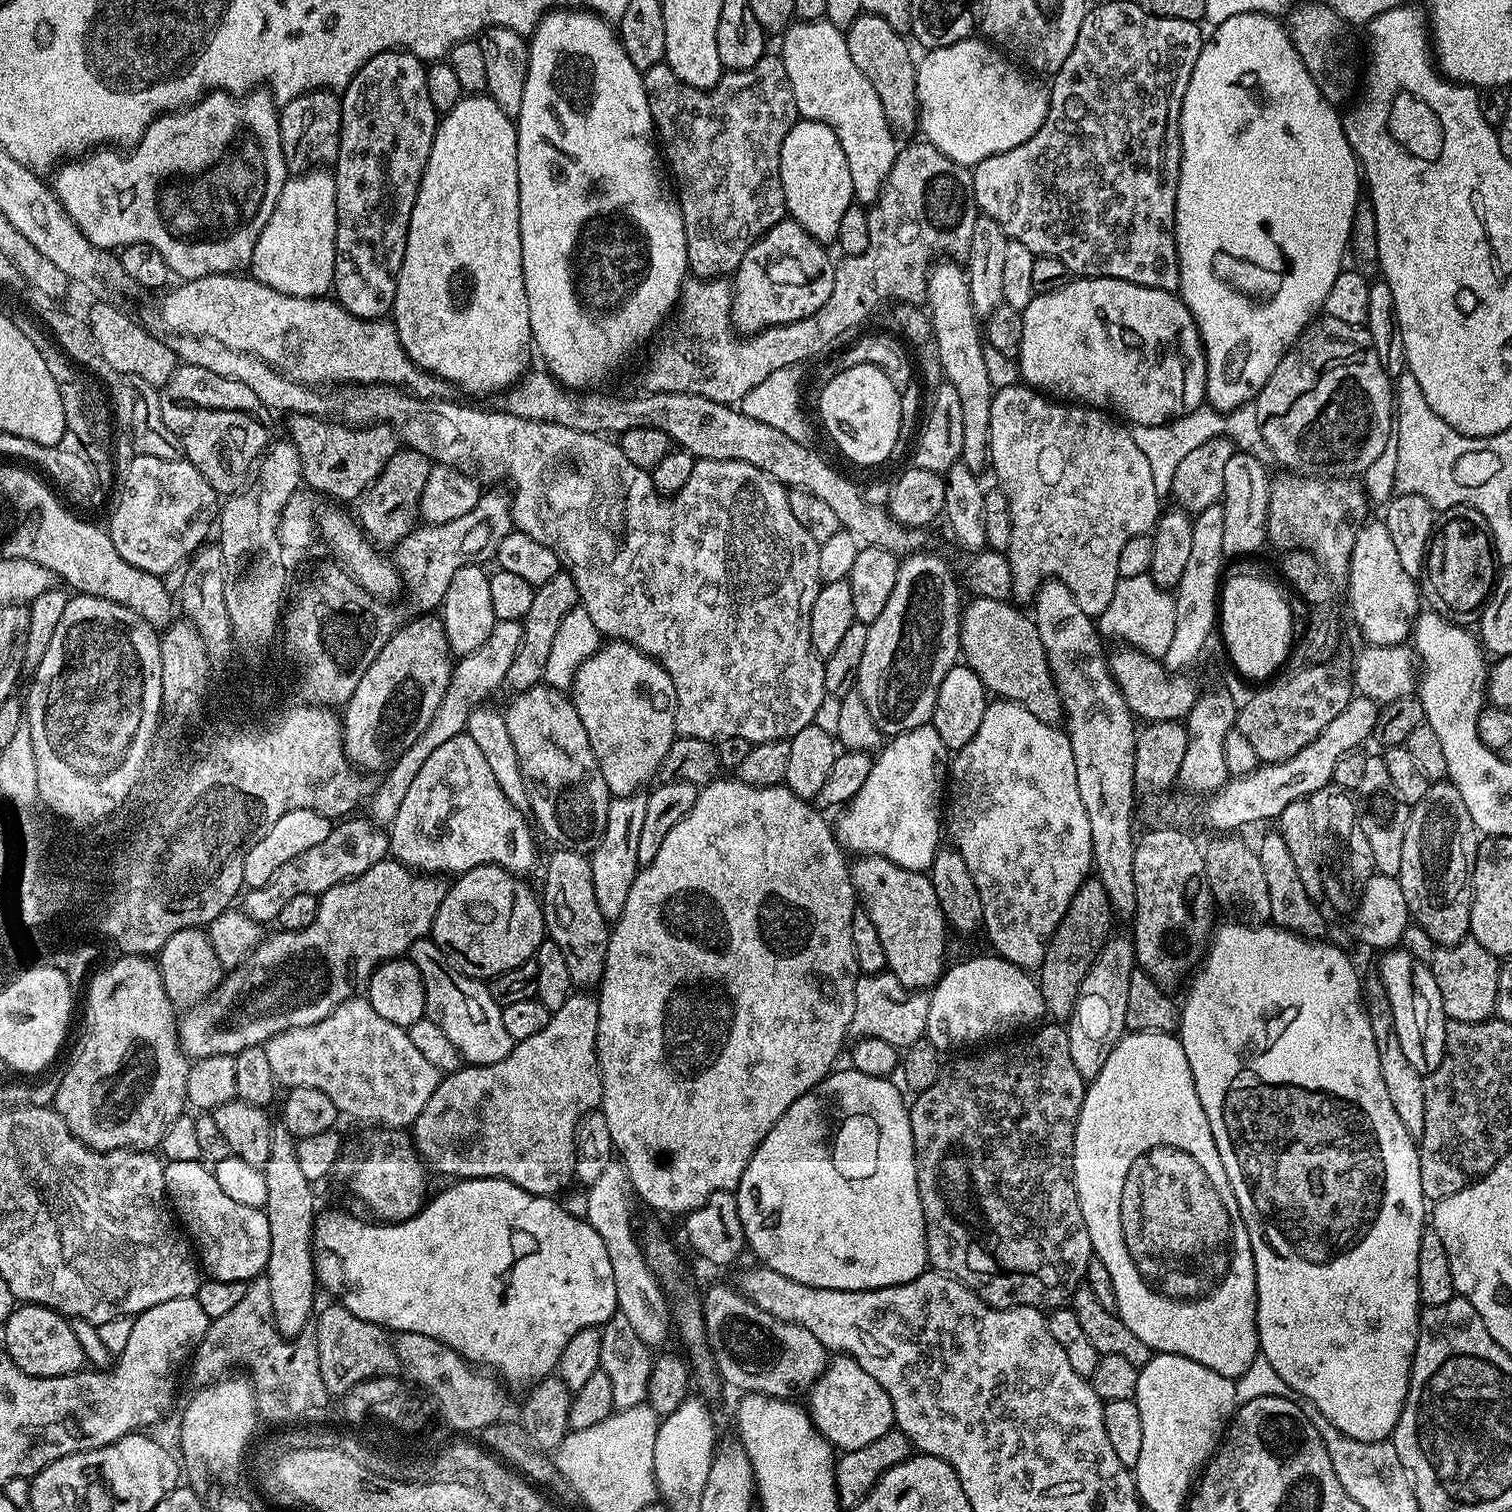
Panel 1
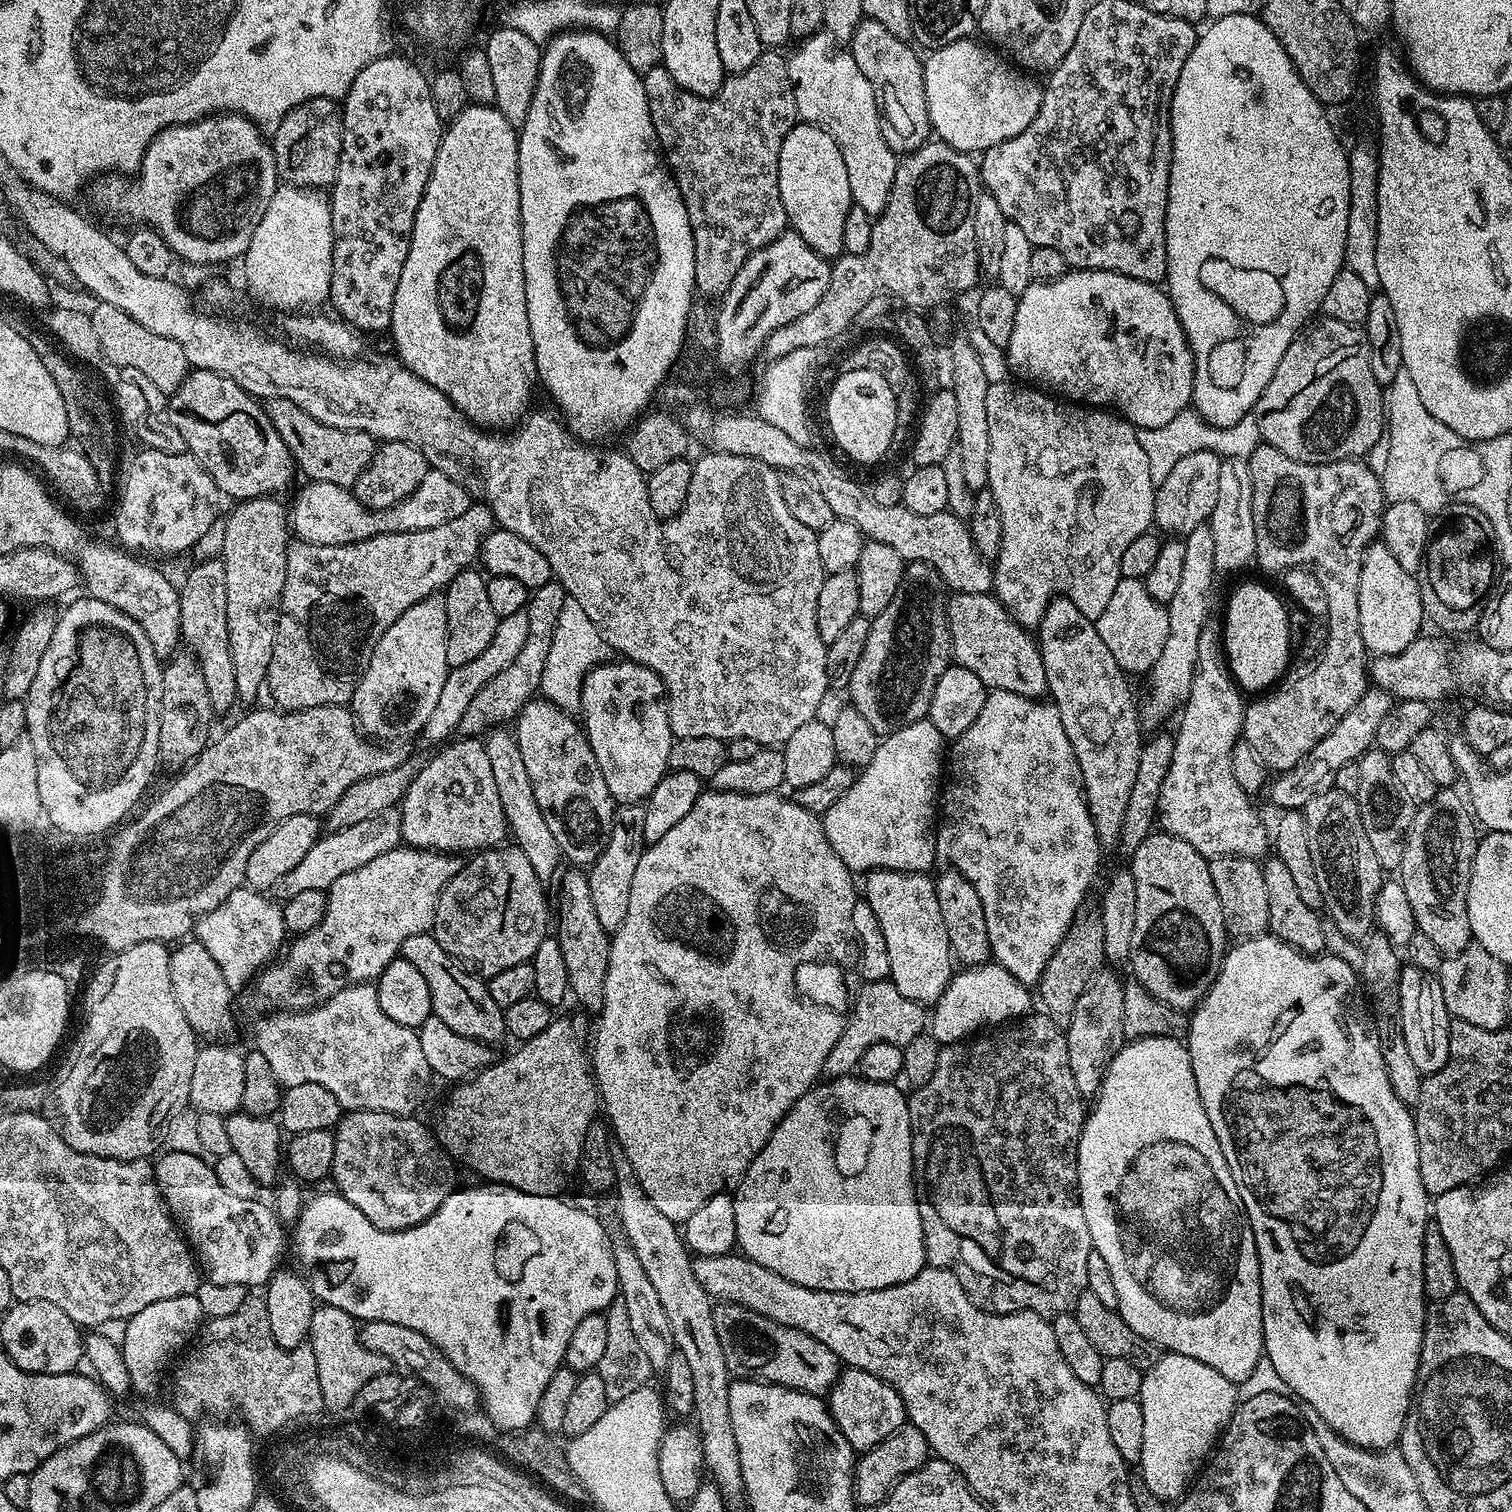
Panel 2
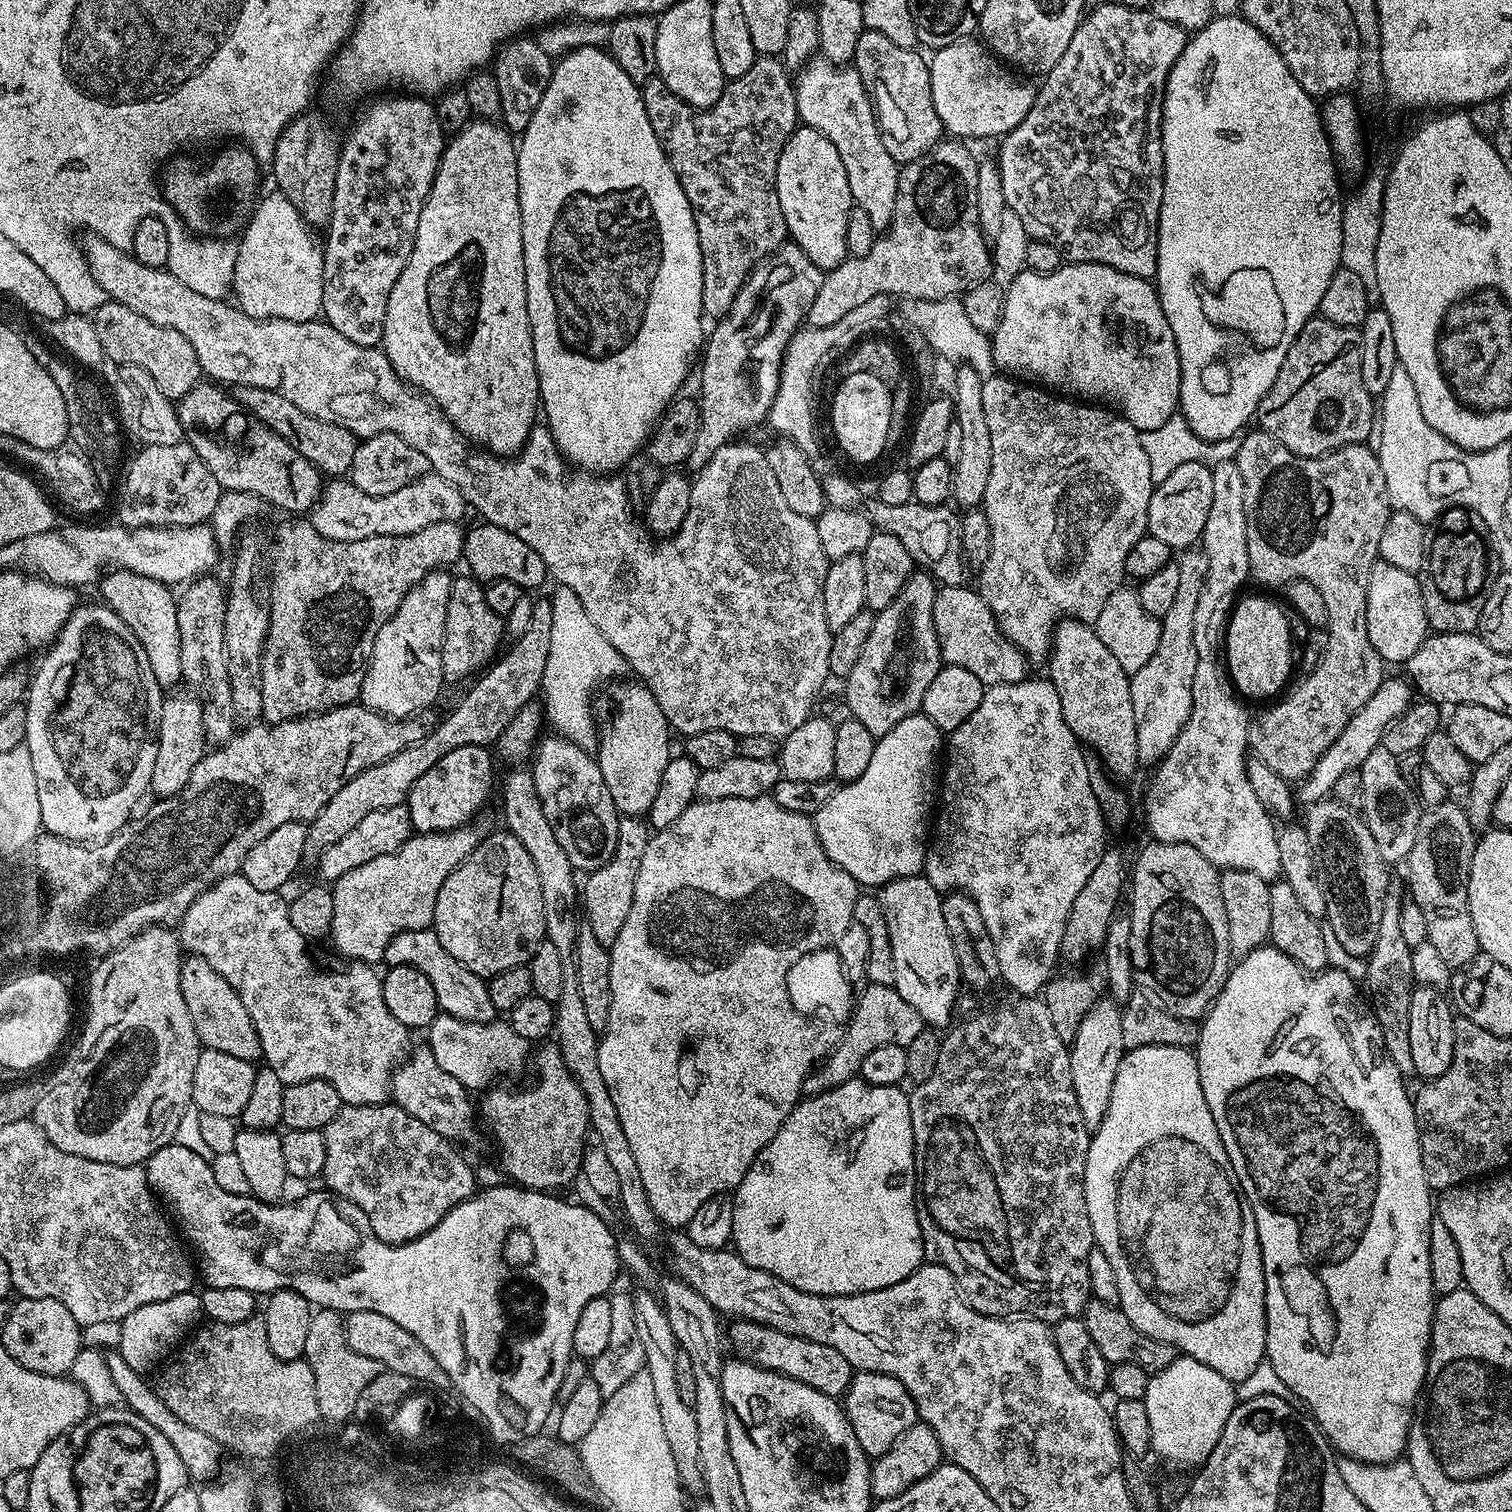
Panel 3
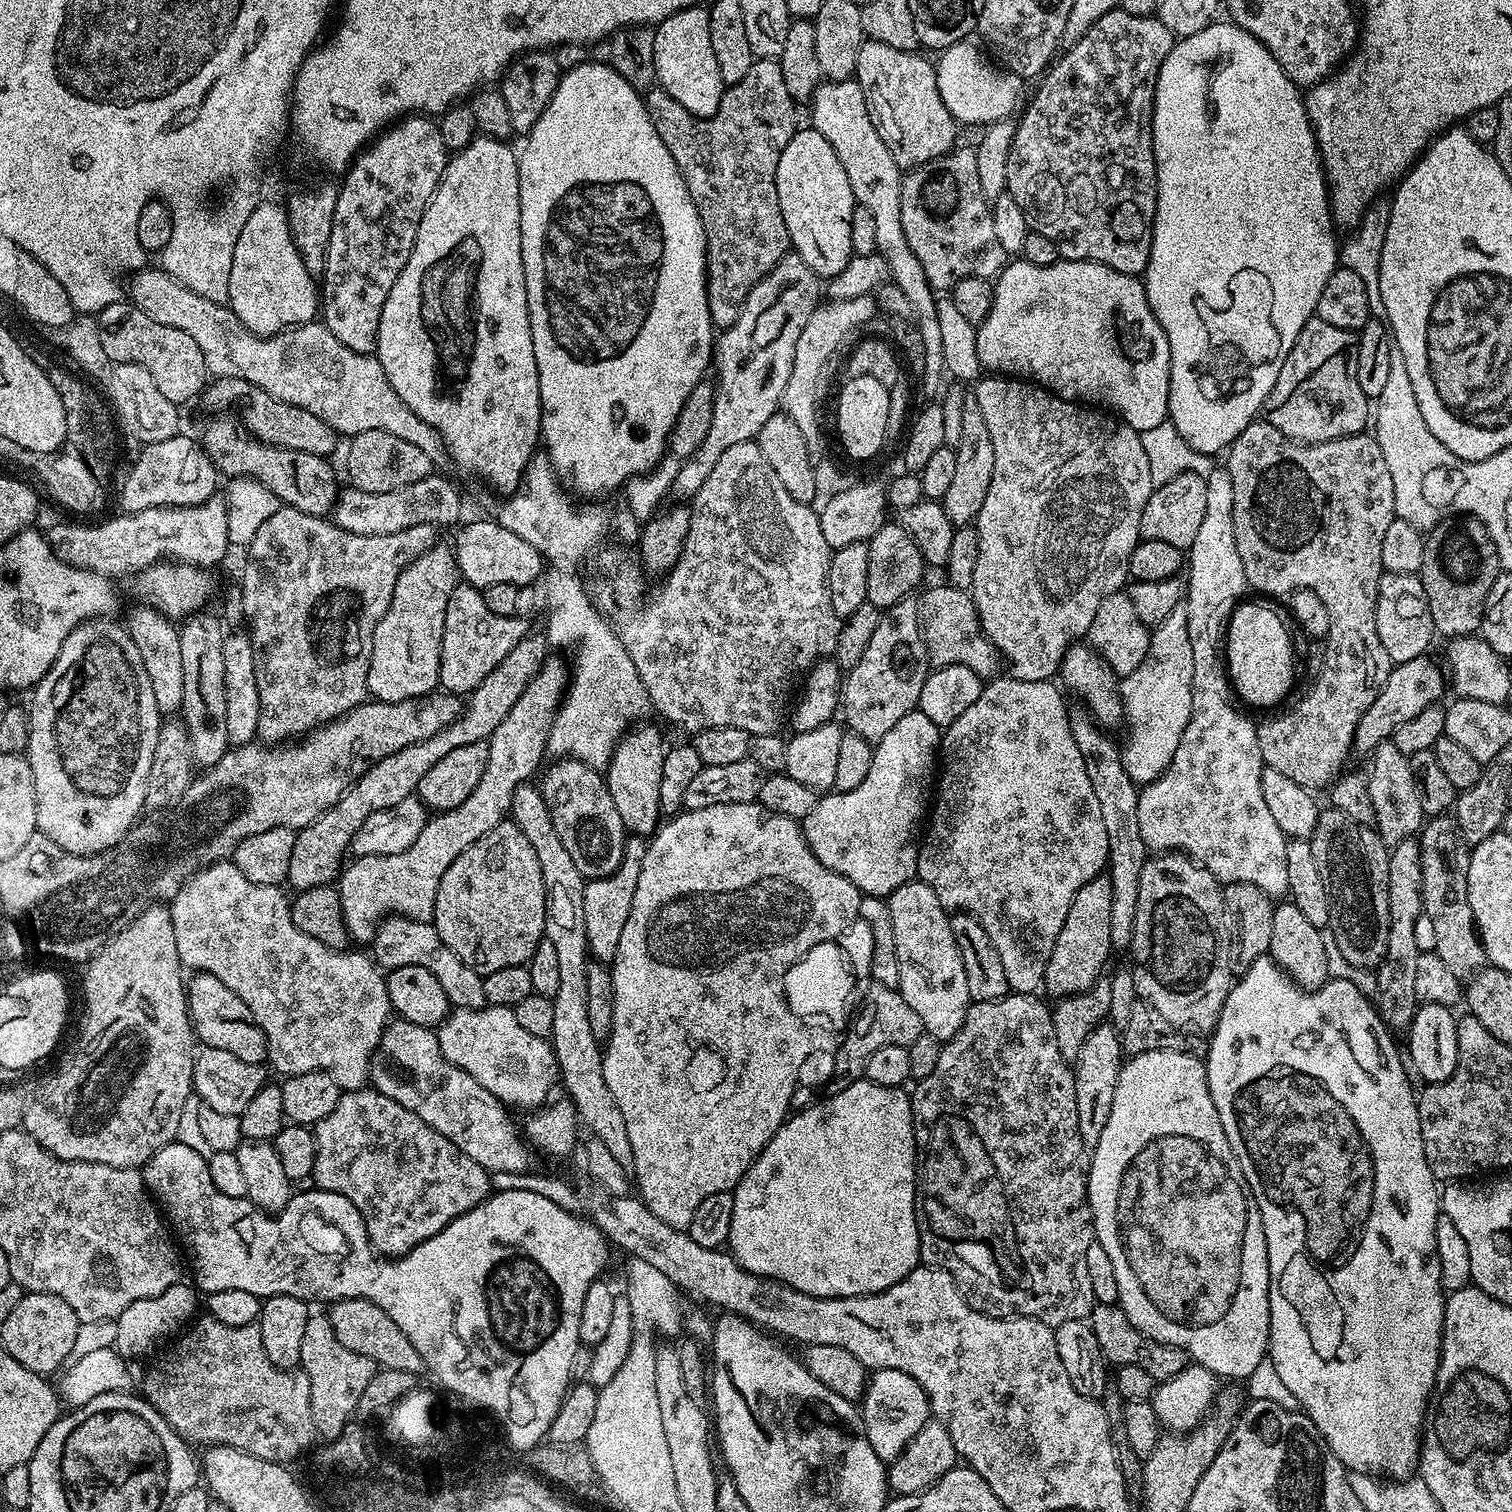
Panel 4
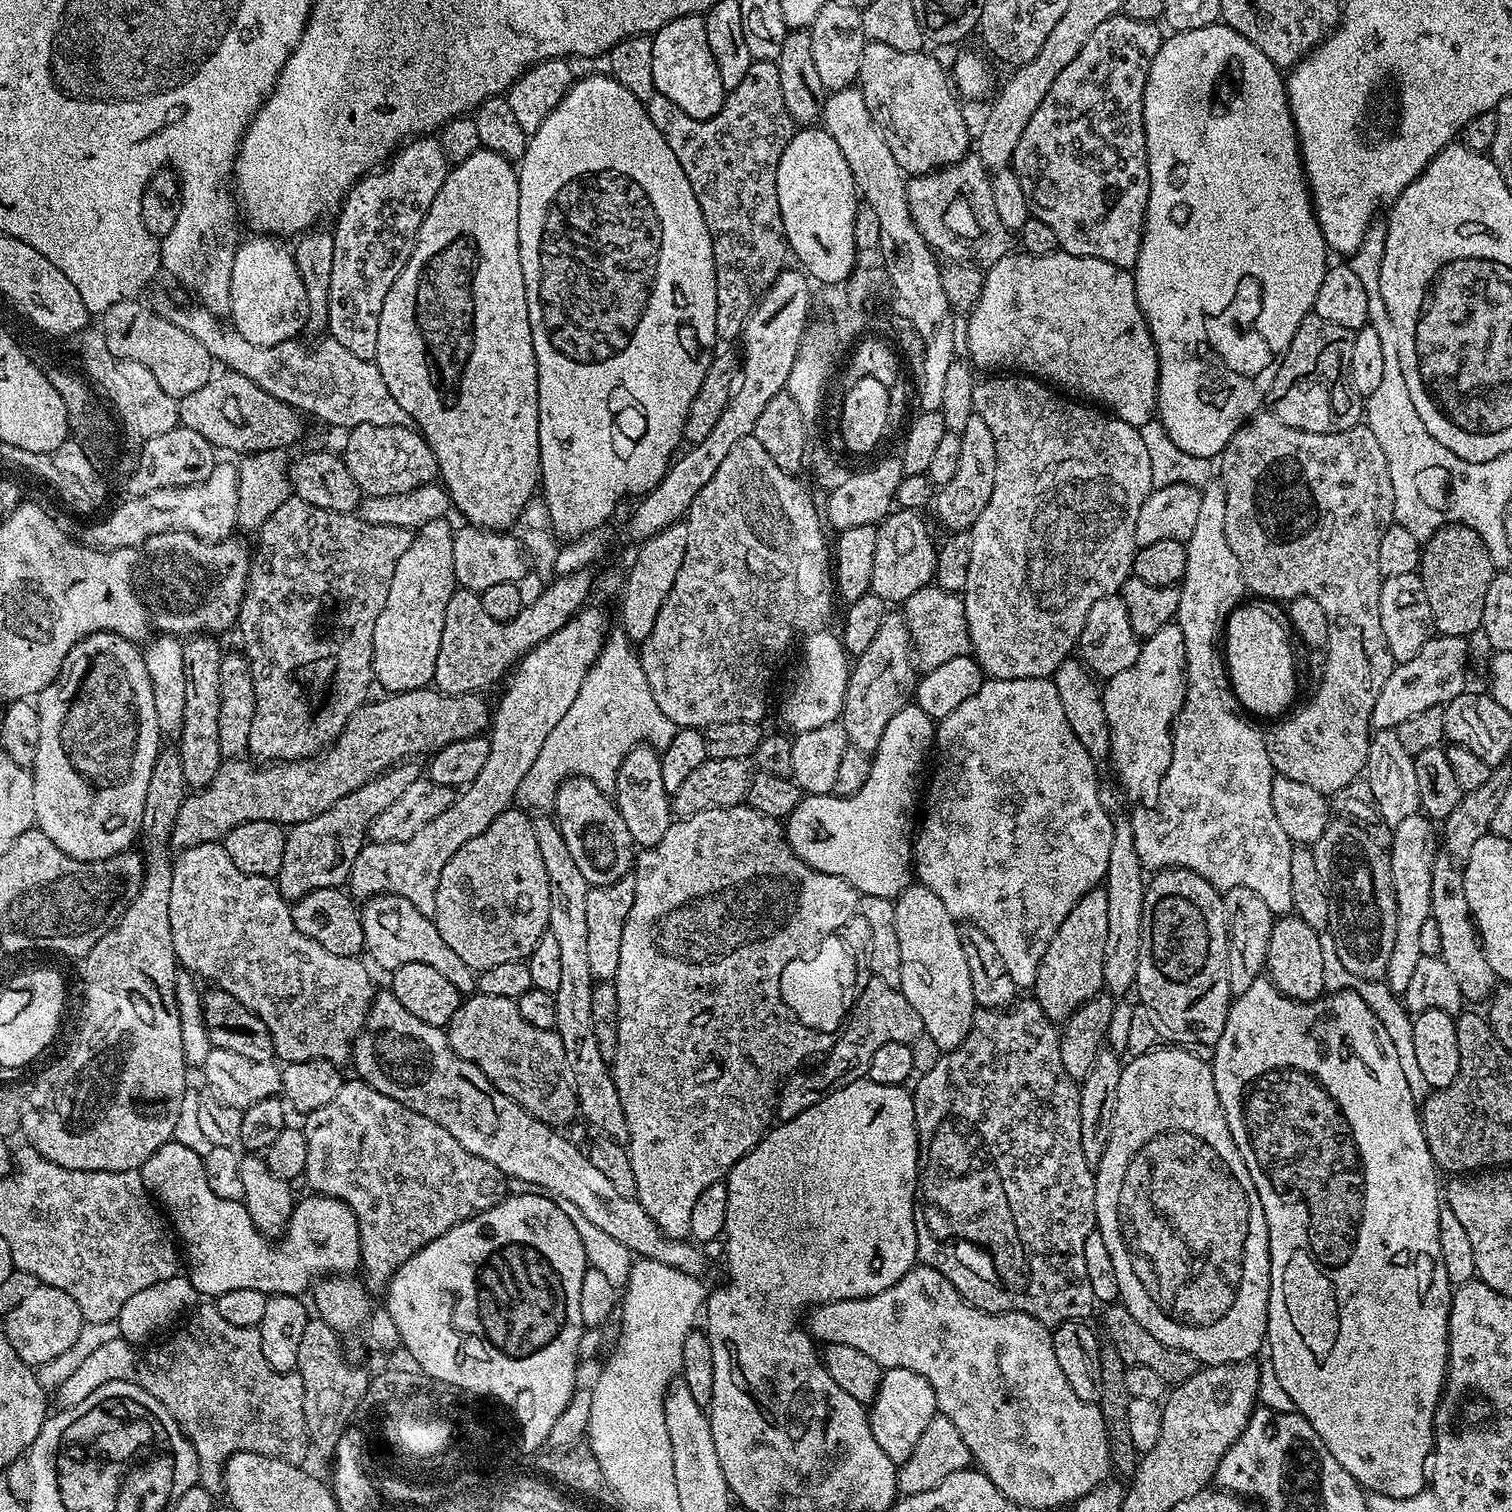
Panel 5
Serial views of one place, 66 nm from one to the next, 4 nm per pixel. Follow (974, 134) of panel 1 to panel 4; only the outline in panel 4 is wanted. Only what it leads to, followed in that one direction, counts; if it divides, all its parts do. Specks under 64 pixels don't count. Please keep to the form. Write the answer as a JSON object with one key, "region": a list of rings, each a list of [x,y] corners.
{"region":[[[972,42],[952,44],[943,49],[939,56],[940,60],[935,61],[938,94],[942,102],[946,102],[946,110],[950,110],[950,114],[957,122],[961,125],[987,126],[995,120],[1007,120],[1013,115],[1012,111],[1020,100],[1020,91],[1025,84],[1021,77],[1005,70],[987,55],[984,57]]]}

